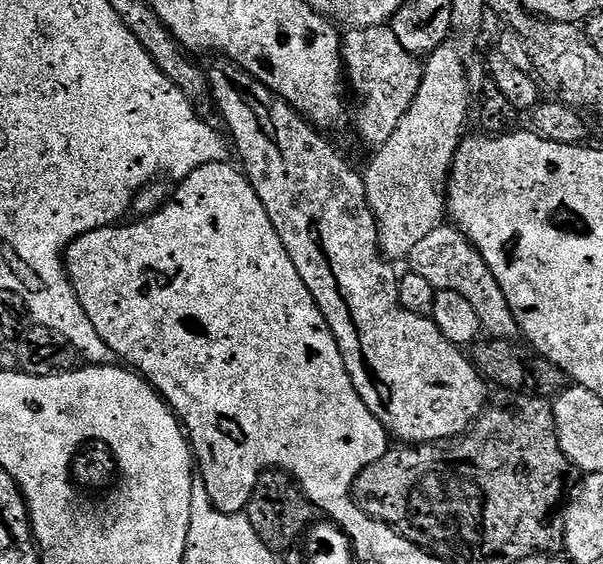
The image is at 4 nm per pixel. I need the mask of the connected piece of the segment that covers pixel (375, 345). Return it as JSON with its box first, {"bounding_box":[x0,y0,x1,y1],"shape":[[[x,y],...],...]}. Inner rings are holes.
{"bounding_box":[207,57,487,445],"shape":[[[221,57],[216,62],[217,64],[211,69],[208,68],[207,71],[212,102],[217,102],[217,111],[225,118],[225,123],[229,126],[230,133],[233,134],[233,143],[237,146],[238,153],[241,154],[242,164],[240,163],[240,166],[243,168],[249,184],[255,189],[259,201],[263,201],[263,209],[267,209],[267,217],[271,217],[271,221],[275,225],[275,233],[279,233],[279,241],[283,241],[283,249],[287,249],[295,269],[299,269],[299,275],[303,277],[303,285],[307,285],[311,297],[315,297],[315,301],[319,305],[319,309],[323,313],[323,317],[327,321],[327,325],[331,329],[339,349],[343,353],[343,361],[347,365],[347,373],[351,377],[359,397],[363,397],[372,404],[374,417],[385,426],[386,431],[389,432],[396,442],[397,439],[401,442],[398,444],[441,445],[446,441],[453,441],[458,437],[464,436],[472,428],[473,424],[481,418],[481,412],[487,406],[487,394],[485,395],[486,380],[481,372],[473,366],[470,356],[466,352],[464,355],[461,352],[464,350],[458,344],[447,341],[447,337],[443,337],[443,333],[433,323],[432,318],[416,315],[401,307],[401,298],[397,288],[399,275],[398,272],[395,273],[389,268],[392,266],[387,262],[385,256],[381,254],[381,243],[377,239],[377,218],[373,216],[373,211],[369,207],[364,178],[358,172],[356,175],[349,168],[348,161],[321,136],[324,134],[314,130],[289,104],[277,98],[276,93],[271,89],[263,86],[258,79],[251,78],[248,73],[242,71],[230,59]]]}

